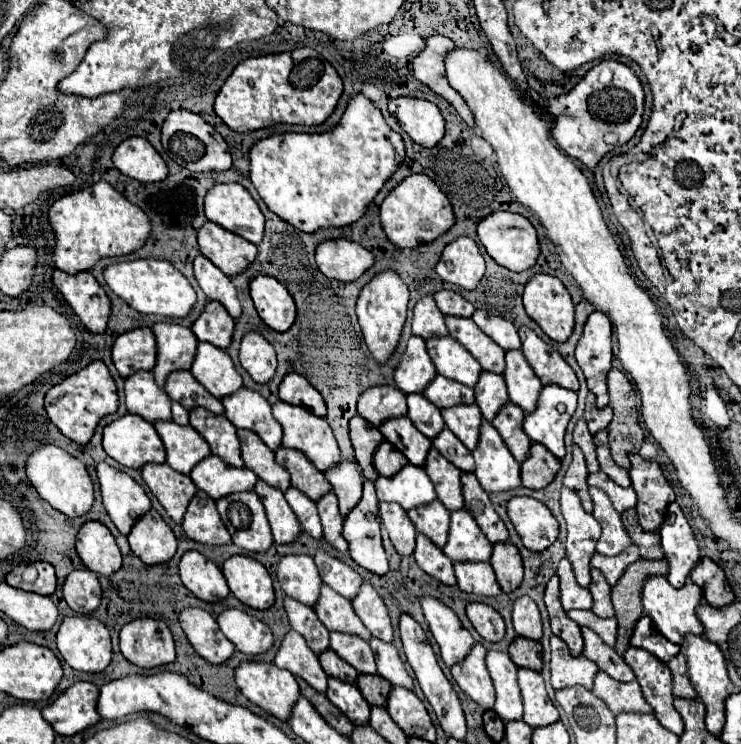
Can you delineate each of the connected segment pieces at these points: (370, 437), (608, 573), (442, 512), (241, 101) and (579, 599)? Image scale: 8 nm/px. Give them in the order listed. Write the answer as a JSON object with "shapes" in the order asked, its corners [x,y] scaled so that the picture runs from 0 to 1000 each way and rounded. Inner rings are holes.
{"shapes":[[[[480,556],[472,565],[472,589],[475,589],[475,599],[480,605],[480,618],[489,629],[491,642],[499,648],[507,648],[510,634],[502,626],[502,613],[505,613],[505,605],[518,591],[518,586],[513,583],[513,578],[507,573],[499,573],[497,565],[491,565],[486,556]]],[[[853,731],[848,739],[842,739],[837,747],[810,747],[810,745],[802,745],[802,750],[799,750],[799,761],[802,763],[807,763],[815,774],[818,774],[818,780],[821,780],[821,785],[823,788],[829,788],[831,782],[834,782],[834,777],[842,772],[842,766],[853,758],[853,755],[858,755],[864,750],[864,745],[858,742],[858,734]]],[[[586,672],[572,683],[559,683],[551,688],[551,694],[567,718],[580,723],[591,737],[599,737],[605,723],[607,688],[599,683],[599,677],[594,677],[594,672]]],[[[399,65],[370,75],[335,78],[324,83],[291,129],[289,148],[300,164],[318,177],[340,177],[370,167],[435,167],[462,129],[456,97],[421,65]]],[[[761,750],[753,761],[753,774],[756,774],[756,806],[758,817],[767,823],[772,817],[783,820],[796,820],[799,817],[799,798],[794,790],[785,790],[772,769],[772,758]]]]}

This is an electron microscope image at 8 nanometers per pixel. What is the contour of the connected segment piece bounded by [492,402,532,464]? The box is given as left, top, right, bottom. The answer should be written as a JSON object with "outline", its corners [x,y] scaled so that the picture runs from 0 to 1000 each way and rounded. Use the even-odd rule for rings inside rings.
{"outline":[[[691,540],[683,543],[675,551],[675,556],[664,565],[664,573],[672,578],[672,583],[677,586],[677,591],[688,602],[691,613],[702,624],[713,616],[713,605],[718,599],[715,589],[704,578],[704,567],[707,567],[707,554],[696,543],[691,543]]]}

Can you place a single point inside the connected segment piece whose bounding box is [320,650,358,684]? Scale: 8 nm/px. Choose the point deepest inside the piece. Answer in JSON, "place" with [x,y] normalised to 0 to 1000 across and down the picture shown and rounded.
{"place":[451,897]}

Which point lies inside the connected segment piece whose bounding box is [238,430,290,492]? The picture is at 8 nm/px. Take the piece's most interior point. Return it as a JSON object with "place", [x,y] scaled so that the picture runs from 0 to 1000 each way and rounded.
{"place":[347,614]}

